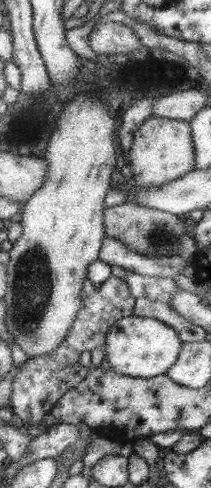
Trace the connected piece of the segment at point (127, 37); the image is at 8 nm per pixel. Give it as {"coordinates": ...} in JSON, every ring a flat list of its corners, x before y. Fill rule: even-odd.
{"coordinates":[[110,22,94,27,89,34,89,44,98,54,126,54,142,46,138,32,128,24]]}

